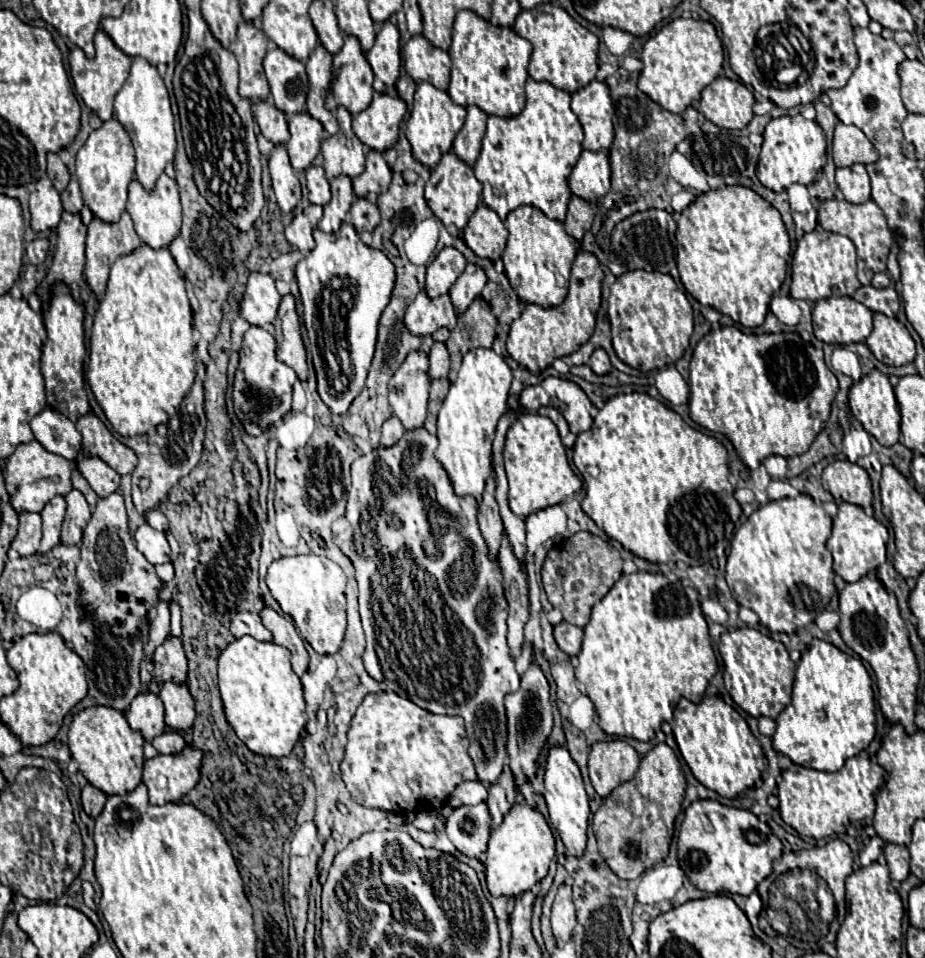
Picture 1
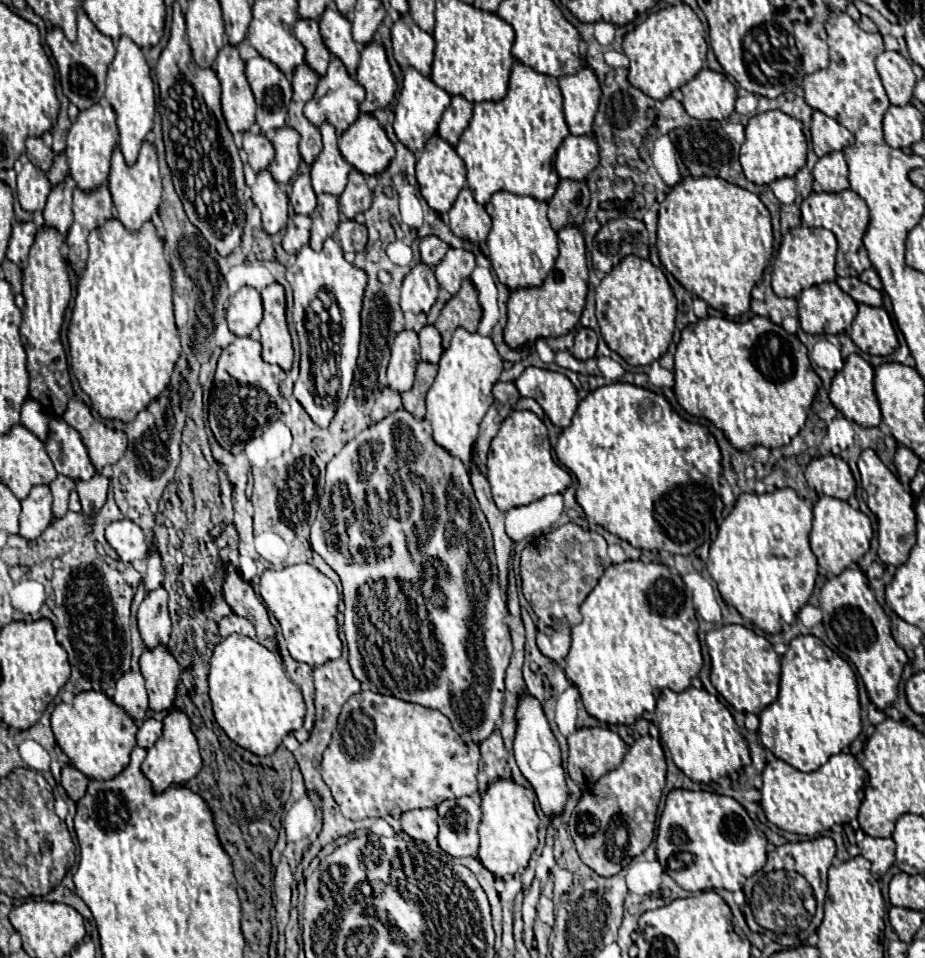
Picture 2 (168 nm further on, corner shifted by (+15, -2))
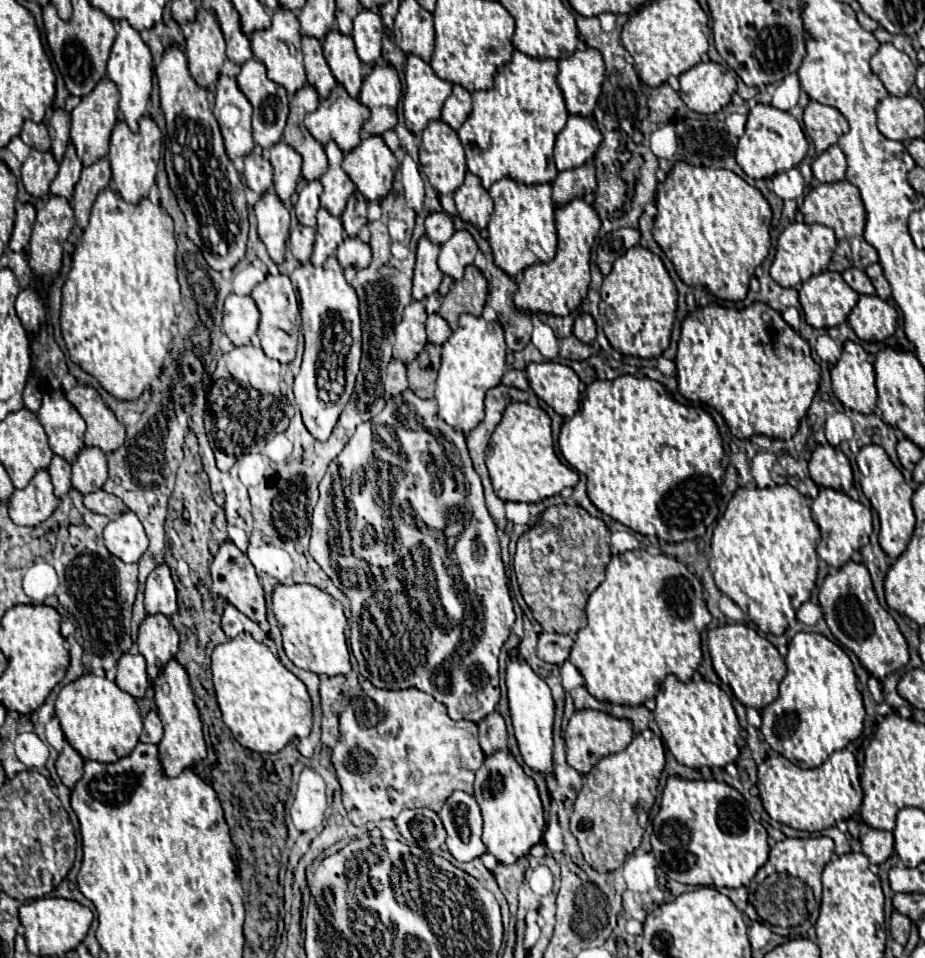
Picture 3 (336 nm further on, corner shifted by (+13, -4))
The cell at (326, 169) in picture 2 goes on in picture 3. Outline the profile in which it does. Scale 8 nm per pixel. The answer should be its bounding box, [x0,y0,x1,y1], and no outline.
[320,144,356,216]

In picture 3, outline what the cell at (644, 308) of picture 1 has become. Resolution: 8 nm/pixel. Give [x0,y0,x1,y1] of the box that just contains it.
[600,246,678,358]

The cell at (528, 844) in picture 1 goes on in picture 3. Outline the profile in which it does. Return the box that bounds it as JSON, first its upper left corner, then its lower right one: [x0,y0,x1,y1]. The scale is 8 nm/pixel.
[474,750,546,864]

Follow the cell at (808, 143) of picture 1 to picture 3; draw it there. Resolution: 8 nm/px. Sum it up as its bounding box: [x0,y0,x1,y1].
[736,104,808,178]

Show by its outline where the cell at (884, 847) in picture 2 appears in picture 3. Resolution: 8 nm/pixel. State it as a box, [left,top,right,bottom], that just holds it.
[862,828,894,864]

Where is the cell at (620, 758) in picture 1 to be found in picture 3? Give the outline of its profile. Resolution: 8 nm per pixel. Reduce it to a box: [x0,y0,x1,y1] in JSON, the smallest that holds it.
[564,708,632,774]

